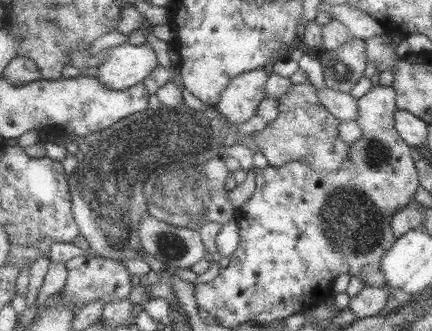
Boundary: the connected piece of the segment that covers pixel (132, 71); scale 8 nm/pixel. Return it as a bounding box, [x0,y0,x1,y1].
[95,41,156,90]

